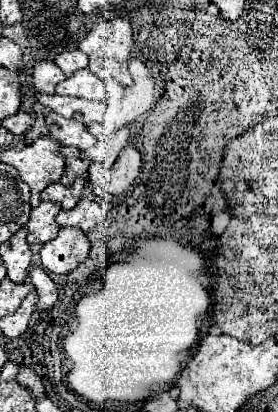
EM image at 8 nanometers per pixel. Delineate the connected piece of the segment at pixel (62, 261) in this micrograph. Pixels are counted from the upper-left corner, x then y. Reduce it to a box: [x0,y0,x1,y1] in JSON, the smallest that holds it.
[41,227,89,273]

